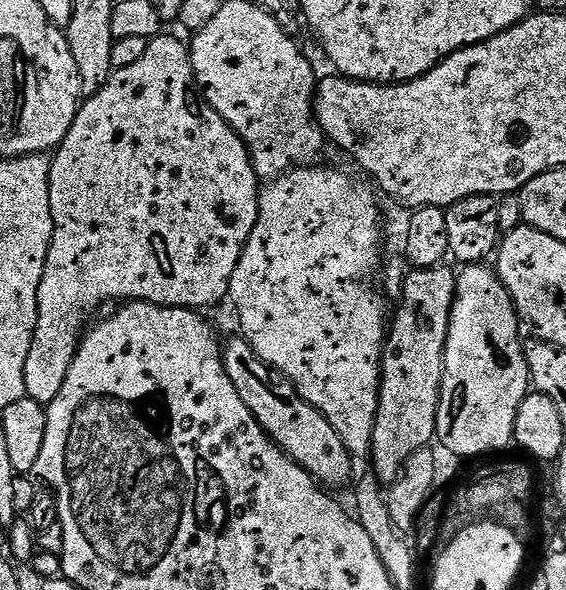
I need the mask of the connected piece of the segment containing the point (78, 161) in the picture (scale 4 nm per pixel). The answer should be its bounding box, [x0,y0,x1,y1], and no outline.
[23,35,259,407]

